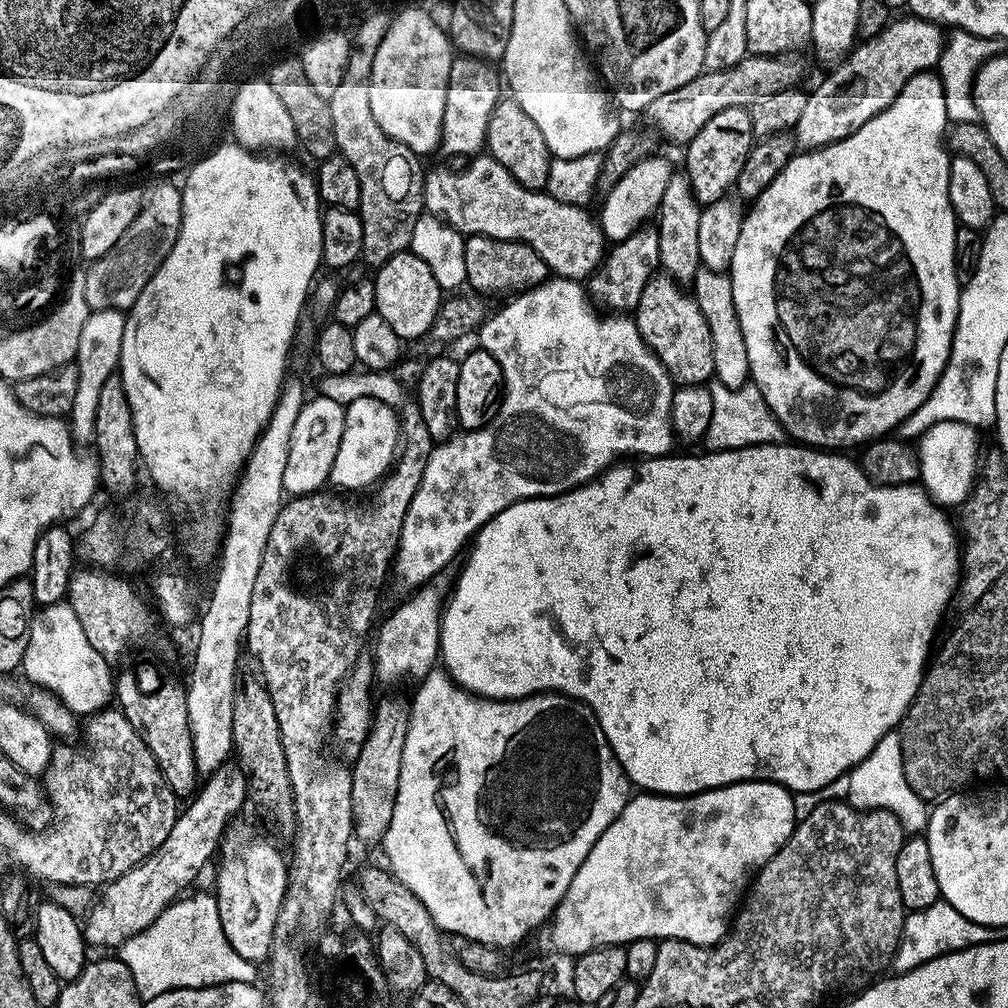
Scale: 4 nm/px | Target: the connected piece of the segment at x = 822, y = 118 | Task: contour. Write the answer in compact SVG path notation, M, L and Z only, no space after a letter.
M911 14L905 17L905 20L893 19L885 24L873 40L857 43L829 71L833 72L816 89L808 92L806 106L794 129L797 149L825 148L845 140L866 126L870 118L886 110L910 78L919 72L932 72L939 65L946 43L945 29Z

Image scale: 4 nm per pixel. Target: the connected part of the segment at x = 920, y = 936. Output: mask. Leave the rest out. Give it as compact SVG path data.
M937 902L925 908L923 912L908 912L904 917L904 934L900 938L900 945L896 947L894 961L897 969L907 970L916 968L948 952L957 952L963 948L972 948L976 944L991 944L993 940L1005 939L1003 928L988 928L984 924L970 922L954 906Z

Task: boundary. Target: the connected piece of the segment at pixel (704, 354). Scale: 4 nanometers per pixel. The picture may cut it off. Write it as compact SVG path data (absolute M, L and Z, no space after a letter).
M657 274L650 278L650 282L646 282L646 290L642 290L642 298L638 298L638 306L634 309L634 319L636 329L642 334L648 350L660 359L677 385L707 385L713 379L714 346L710 342L710 326L706 326L706 318L702 318L702 310L696 297L685 291L671 276Z

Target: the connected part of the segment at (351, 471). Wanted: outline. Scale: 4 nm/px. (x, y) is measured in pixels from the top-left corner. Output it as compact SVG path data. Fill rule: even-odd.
M360 396L347 401L344 409L344 429L338 454L330 477L331 483L340 488L368 488L388 475L397 455L400 442L398 412L387 399L376 396Z

